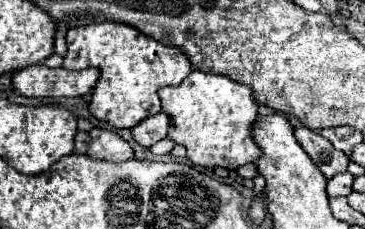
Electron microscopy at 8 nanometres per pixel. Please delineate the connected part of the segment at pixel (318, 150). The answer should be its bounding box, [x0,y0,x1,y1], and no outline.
[295,125,349,179]

